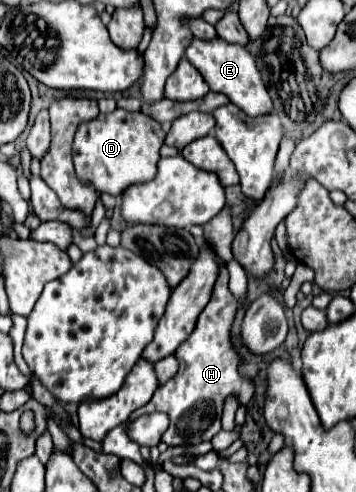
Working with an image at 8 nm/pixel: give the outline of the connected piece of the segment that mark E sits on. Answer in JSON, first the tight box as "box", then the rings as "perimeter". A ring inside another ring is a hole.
{"box":[185,37,271,117],"perimeter":[[[193,37],[185,49],[185,57],[197,67],[197,71],[203,75],[203,79],[207,81],[211,91],[225,93],[231,99],[231,103],[235,103],[247,115],[255,117],[255,115],[271,113],[271,97],[263,85],[261,73],[255,65],[255,59],[247,51],[247,47],[227,43],[221,37],[213,37],[213,39]]]}

